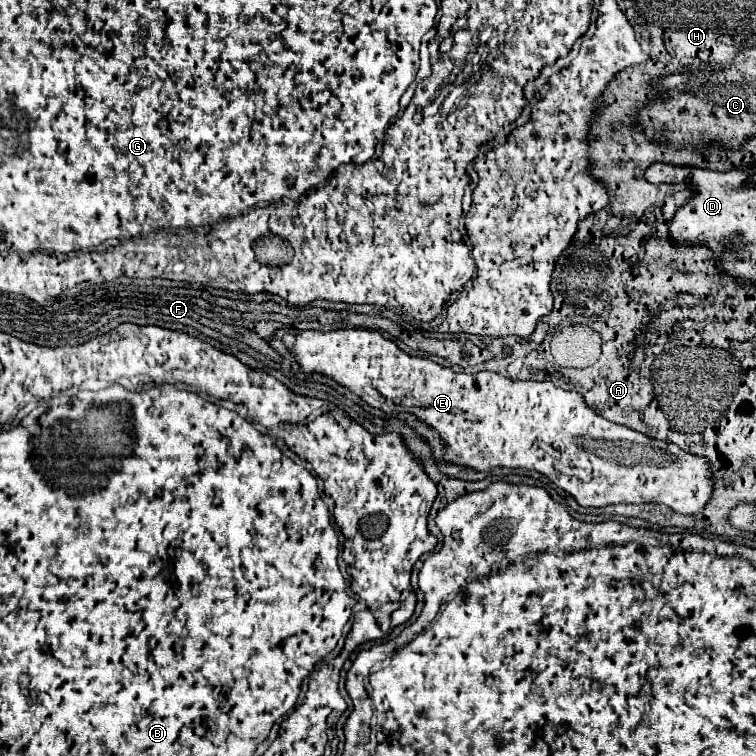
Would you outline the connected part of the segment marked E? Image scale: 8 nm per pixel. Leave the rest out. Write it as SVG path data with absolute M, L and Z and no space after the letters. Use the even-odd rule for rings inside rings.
M343 328L333 332L303 330L289 346L305 374L323 374L343 388L355 392L365 404L389 414L411 412L429 424L445 442L445 462L489 472L491 468L535 470L571 494L583 508L603 508L609 504L643 504L657 502L681 514L695 514L705 508L711 498L709 464L691 452L683 452L675 444L657 442L627 426L613 424L595 414L577 392L557 388L553 382L519 382L497 372L483 370L479 374L453 372L427 358L413 358L385 340L377 330Z

